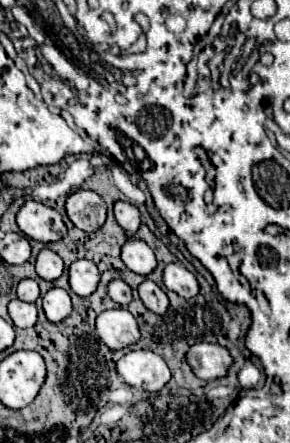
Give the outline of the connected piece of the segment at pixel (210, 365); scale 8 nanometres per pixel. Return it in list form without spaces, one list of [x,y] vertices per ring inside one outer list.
[[[196,343],[188,351],[188,363],[196,377],[204,381],[220,379],[232,367],[232,355],[226,347],[216,343]]]

